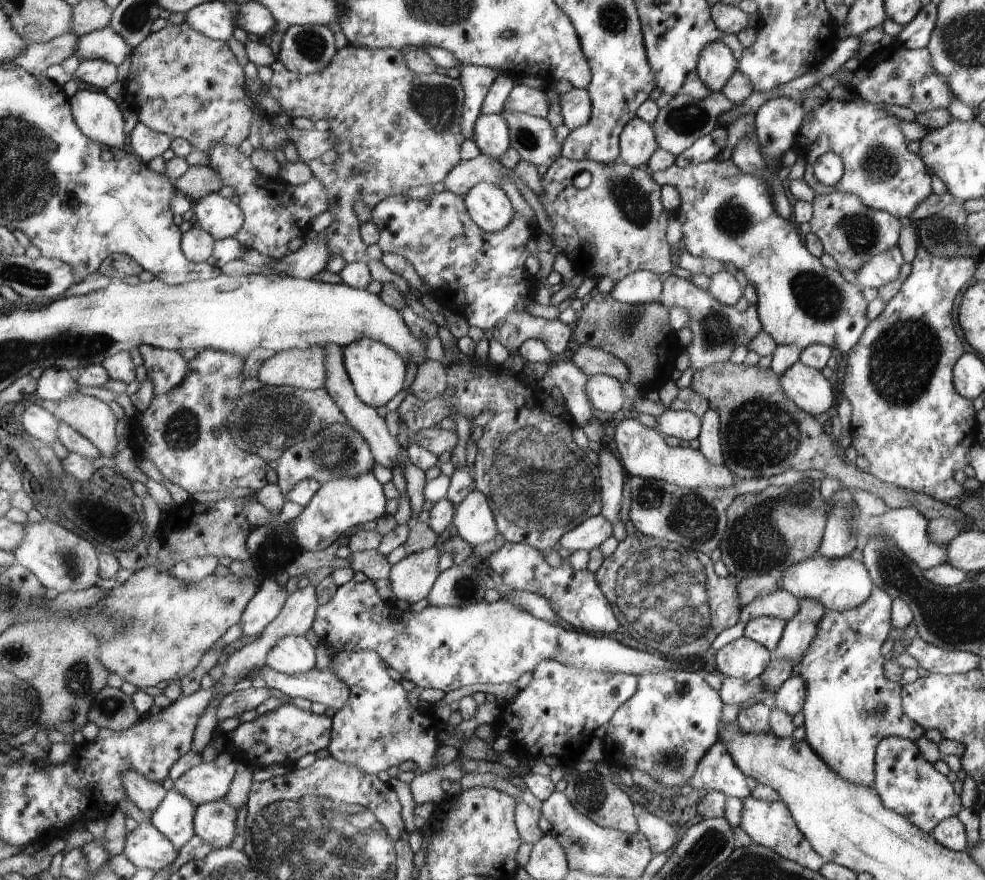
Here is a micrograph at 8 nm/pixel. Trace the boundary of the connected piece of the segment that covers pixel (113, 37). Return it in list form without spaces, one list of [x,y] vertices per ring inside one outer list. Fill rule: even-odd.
[[[107,27],[78,36],[74,55],[82,61],[97,59],[119,66],[127,57],[130,57],[132,50],[132,46],[128,46],[120,34]]]

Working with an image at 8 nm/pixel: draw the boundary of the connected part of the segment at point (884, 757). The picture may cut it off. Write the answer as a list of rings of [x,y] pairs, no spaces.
[[[890,736],[882,740],[881,745],[877,748],[876,783],[873,785],[873,790],[890,809],[908,817],[914,825],[926,833],[933,833],[938,824],[957,816],[962,808],[960,796],[952,790],[952,784],[946,780],[946,776],[936,772],[936,768],[921,753],[920,746],[908,738]]]

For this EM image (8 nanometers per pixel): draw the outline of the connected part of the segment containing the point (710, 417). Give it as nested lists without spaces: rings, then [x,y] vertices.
[[[708,408],[704,418],[701,418],[701,435],[699,452],[714,466],[724,466],[724,454],[720,443],[720,420],[718,412]]]

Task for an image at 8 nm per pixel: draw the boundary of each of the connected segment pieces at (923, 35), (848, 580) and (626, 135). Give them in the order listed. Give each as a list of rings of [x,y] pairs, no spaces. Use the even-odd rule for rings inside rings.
[[[933,2],[926,4],[922,12],[908,24],[895,41],[908,49],[926,48],[935,26],[937,6]]]
[[[812,556],[807,560],[802,560],[793,567],[786,568],[782,572],[782,580],[778,590],[790,592],[798,600],[802,598],[812,598],[818,604],[822,604],[826,609],[843,612],[857,608],[860,604],[865,604],[866,600],[873,595],[874,582],[870,577],[869,570],[863,562],[845,558],[826,558],[826,556]]]
[[[641,120],[630,122],[620,137],[620,162],[632,168],[645,167],[657,152],[657,140],[653,126]]]

